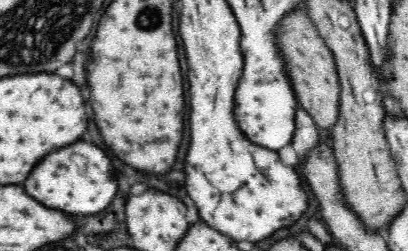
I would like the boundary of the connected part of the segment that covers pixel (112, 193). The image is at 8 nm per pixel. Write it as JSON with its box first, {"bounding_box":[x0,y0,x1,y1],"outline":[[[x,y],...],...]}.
{"bounding_box":[24,142,118,214],"outline":[[[76,142],[64,150],[48,154],[24,182],[26,192],[46,204],[72,214],[96,214],[112,204],[118,194],[116,170],[106,152],[90,142]]]}

